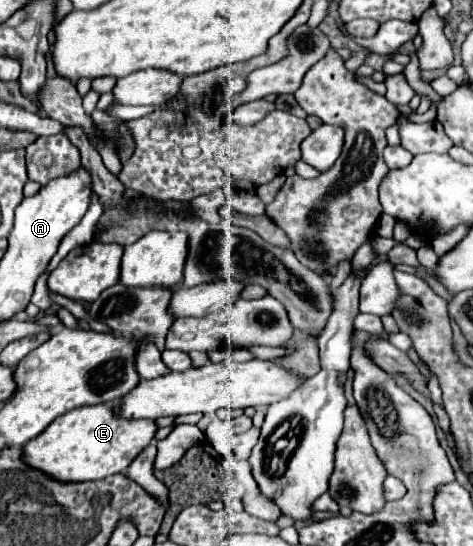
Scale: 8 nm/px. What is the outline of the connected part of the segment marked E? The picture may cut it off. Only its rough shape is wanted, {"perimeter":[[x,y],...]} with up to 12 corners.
{"perimeter":[[108,405],[54,419],[22,449],[60,483],[124,473],[154,441],[150,419]]}

